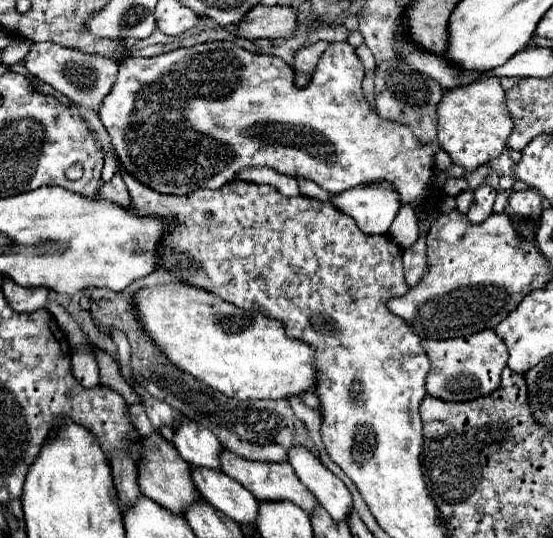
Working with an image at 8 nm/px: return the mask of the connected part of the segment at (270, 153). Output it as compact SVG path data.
M214 41L214 43L194 45L194 47L188 47L188 49L176 49L176 51L170 51L170 53L164 53L164 55L156 55L156 57L148 57L148 59L142 59L142 57L140 57L140 59L136 59L136 57L126 57L126 59L122 59L122 61L120 61L120 73L118 73L118 79L116 79L116 83L114 83L112 91L108 93L108 97L104 99L104 103L102 103L100 111L98 111L98 117L100 117L100 121L104 123L104 127L106 127L108 135L112 137L114 151L116 151L116 155L120 157L120 163L124 165L124 169L126 169L130 175L134 175L140 183L148 185L150 189L154 189L154 191L158 191L158 193L188 195L188 193L192 193L192 191L196 191L196 189L202 189L202 187L204 187L204 189L220 189L224 183L232 181L232 179L236 177L236 173L240 173L240 169L248 169L248 167L270 167L270 169L274 169L276 173L282 173L282 175L292 175L294 179L310 179L310 181L316 181L322 189L326 189L326 191L330 191L330 193L334 193L334 195L338 195L338 193L342 193L342 191L346 191L346 189L352 189L352 187L356 187L356 185L360 185L360 183L378 181L378 179L388 179L390 183L394 183L396 191L400 193L400 201L402 201L402 203L414 203L414 205L416 205L416 213L418 213L418 215L422 215L426 209L436 207L436 205L438 205L438 201L440 201L440 197L444 195L444 193L440 193L440 195L432 197L432 193L428 193L428 187L430 187L430 183L432 183L432 179L434 179L432 155L436 153L436 149L440 149L440 145L438 145L438 141L428 143L428 145L422 145L420 141L416 141L416 139L414 139L414 135L410 133L410 129L408 129L408 127L404 127L404 125L400 125L400 123L396 123L396 121L386 121L386 119L378 117L378 113L376 113L374 109L370 109L370 105L368 105L368 103L366 103L366 99L364 99L364 93L362 93L362 79L364 79L364 67L362 67L362 61L360 61L360 59L358 59L358 55L356 55L356 47L352 47L350 43L336 43L336 41L334 41L334 43L330 43L330 45L328 45L328 49L322 53L322 57L320 57L320 61L318 61L318 67L316 67L316 71L314 71L314 75L312 75L310 85L308 85L308 87L304 87L304 89L298 89L298 87L294 87L292 67L290 67L288 63L284 63L280 57L276 57L276 55L264 55L264 53L250 53L250 51L242 49L242 47L238 47L234 41Z

